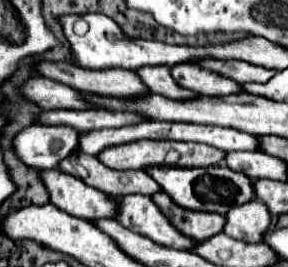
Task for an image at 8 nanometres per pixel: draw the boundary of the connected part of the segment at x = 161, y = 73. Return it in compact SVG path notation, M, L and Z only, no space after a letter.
M147 65L147 67L139 67L135 71L139 75L139 79L143 81L143 85L151 91L151 93L159 93L163 97L169 99L191 99L197 97L195 93L191 93L189 89L179 87L173 77L171 71L163 65Z

